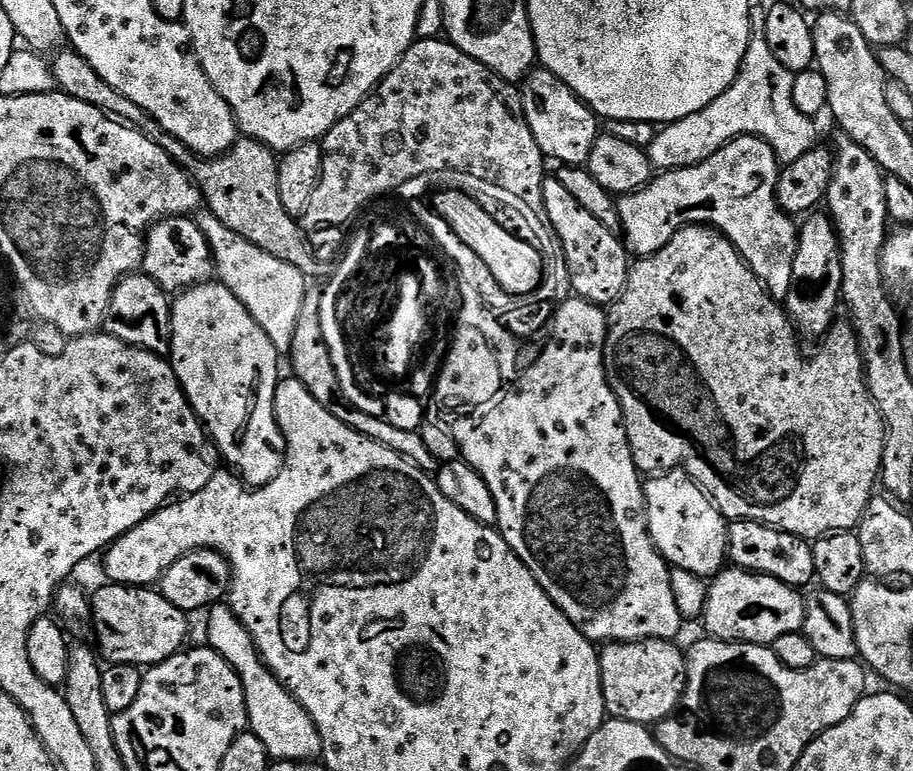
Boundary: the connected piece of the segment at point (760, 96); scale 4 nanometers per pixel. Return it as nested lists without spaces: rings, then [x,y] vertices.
[[[760,2],[752,5],[752,37],[746,50],[746,58],[738,70],[732,85],[728,87],[710,106],[698,110],[698,114],[690,114],[681,120],[675,120],[673,124],[663,125],[657,131],[654,142],[650,142],[646,149],[653,169],[673,172],[675,168],[689,168],[695,164],[706,162],[722,146],[726,146],[732,140],[739,136],[757,136],[762,138],[776,151],[776,159],[781,165],[794,162],[794,158],[802,158],[806,150],[817,147],[818,133],[813,124],[813,117],[802,114],[798,106],[794,106],[792,97],[792,78],[794,73],[786,70],[778,58],[774,58],[774,53],[770,51],[770,45],[766,43],[766,18],[768,17],[768,8],[760,5]]]

